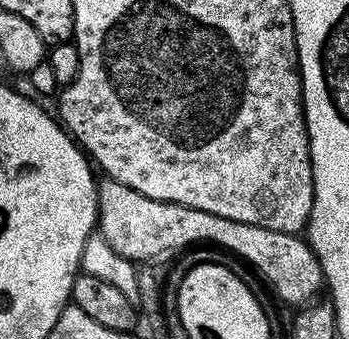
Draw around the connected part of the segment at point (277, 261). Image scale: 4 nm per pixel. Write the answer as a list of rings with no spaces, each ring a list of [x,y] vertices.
[[[110,179],[100,180],[97,188],[98,232],[118,256],[127,257],[131,262],[147,263],[159,259],[157,257],[170,249],[183,251],[198,246],[198,241],[204,241],[204,246],[218,247],[259,269],[260,275],[271,284],[272,291],[287,305],[306,307],[320,296],[319,292],[324,292],[323,268],[302,236],[285,231],[269,231],[269,227],[257,227],[253,223],[221,219],[221,215],[209,215],[209,211],[197,211],[177,203],[154,201]]]

